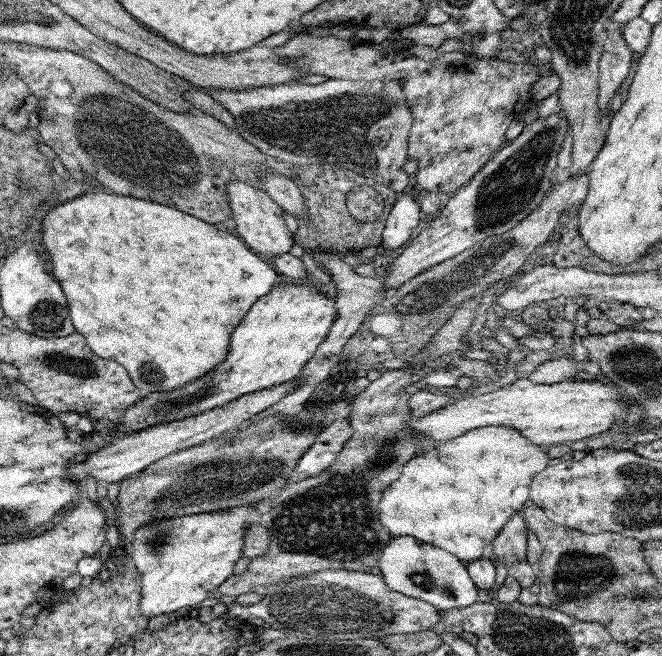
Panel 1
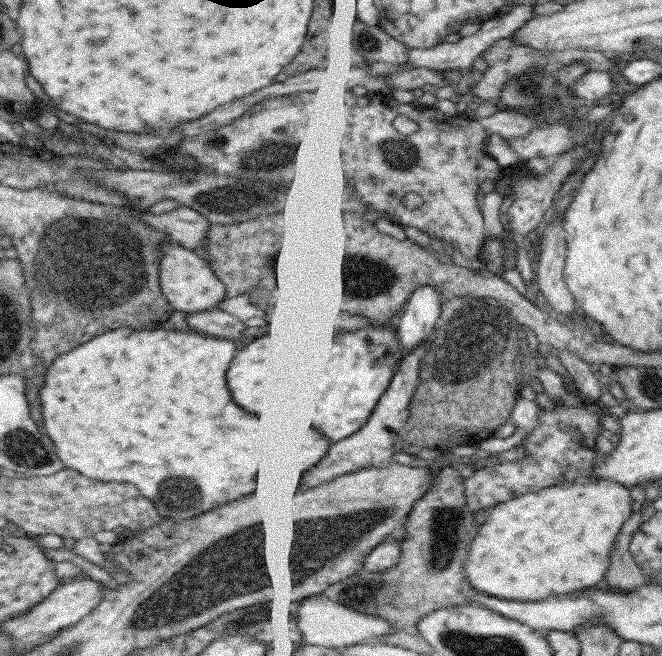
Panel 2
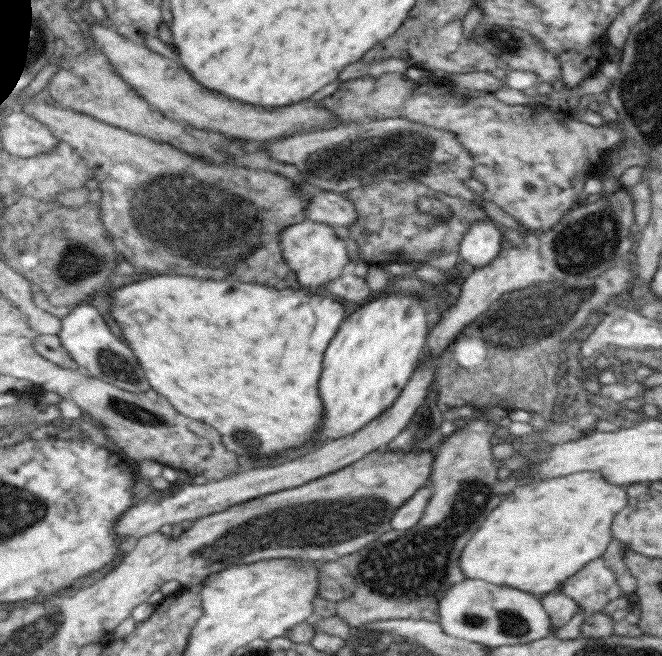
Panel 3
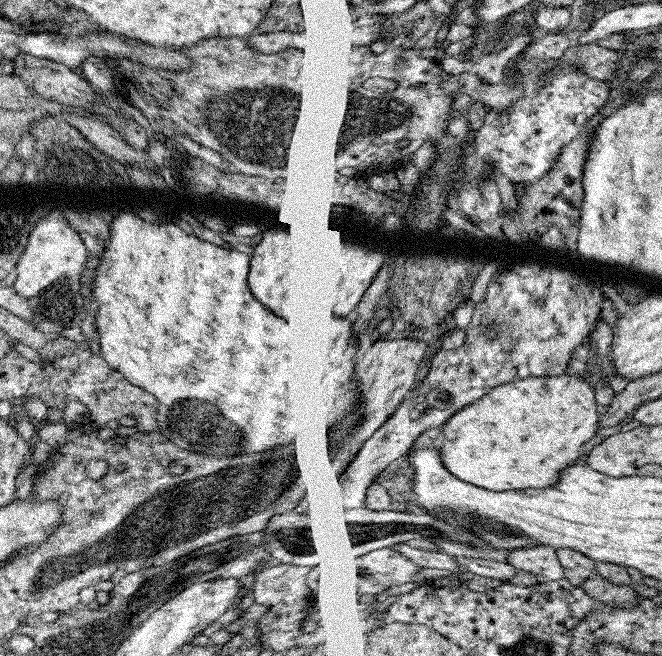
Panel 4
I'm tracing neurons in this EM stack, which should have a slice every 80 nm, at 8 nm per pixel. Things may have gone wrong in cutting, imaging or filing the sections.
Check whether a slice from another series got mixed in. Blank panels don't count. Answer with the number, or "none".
none

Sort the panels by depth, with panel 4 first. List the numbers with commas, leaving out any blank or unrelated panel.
4, 2, 3, 1

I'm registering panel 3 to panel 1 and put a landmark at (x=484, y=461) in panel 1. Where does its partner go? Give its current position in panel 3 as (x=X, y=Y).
(x=563, y=508)

